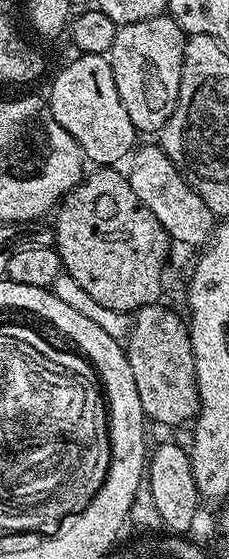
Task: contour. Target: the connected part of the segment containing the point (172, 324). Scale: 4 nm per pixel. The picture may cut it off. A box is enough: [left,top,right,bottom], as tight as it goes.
[125,302,199,426]

